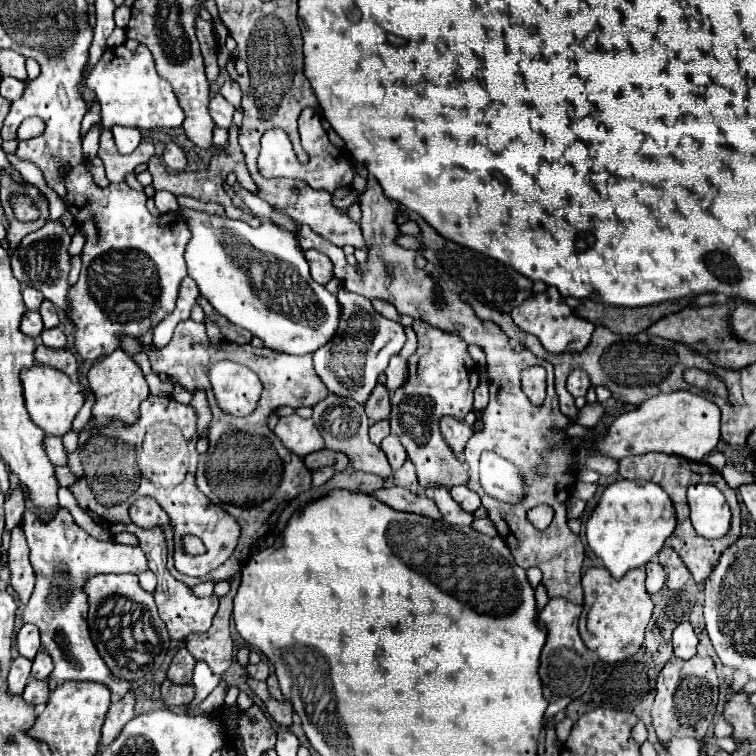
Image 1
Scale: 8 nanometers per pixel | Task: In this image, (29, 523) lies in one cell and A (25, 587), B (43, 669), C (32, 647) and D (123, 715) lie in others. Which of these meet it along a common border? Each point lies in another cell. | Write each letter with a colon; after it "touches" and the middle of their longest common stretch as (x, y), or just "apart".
A: touches (29, 561)
B: touches (51, 661)
C: touches (38, 631)
D: touches (121, 697)

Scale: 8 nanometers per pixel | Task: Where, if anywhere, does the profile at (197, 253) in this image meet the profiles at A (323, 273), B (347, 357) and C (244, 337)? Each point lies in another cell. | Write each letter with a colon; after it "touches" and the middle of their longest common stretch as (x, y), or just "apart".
A: touches (310, 273)
B: touches (338, 325)
C: touches (235, 324)

